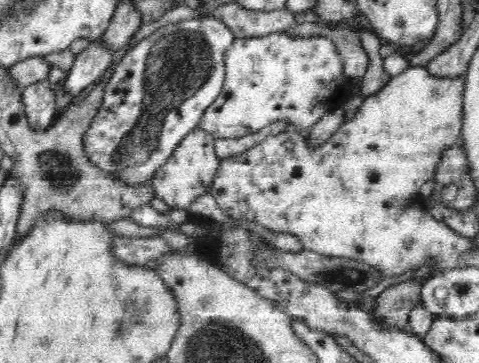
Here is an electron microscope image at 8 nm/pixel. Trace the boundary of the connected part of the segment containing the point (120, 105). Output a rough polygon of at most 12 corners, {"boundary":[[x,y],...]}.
{"boundary":[[160,28],[103,80],[89,165],[148,189],[221,93],[235,39]]}

